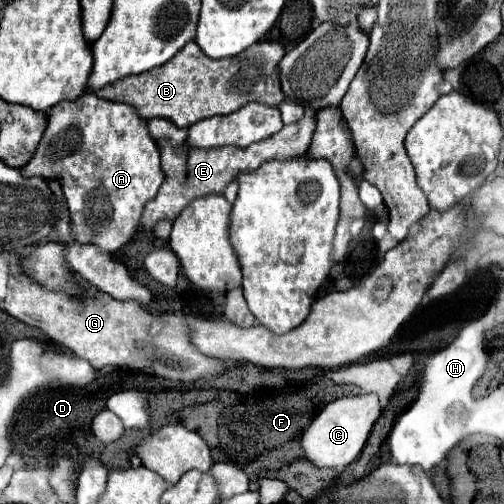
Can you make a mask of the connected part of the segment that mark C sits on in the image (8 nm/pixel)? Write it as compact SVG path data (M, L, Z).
M375 394L345 396L329 402L301 436L301 448L305 452L305 458L317 468L333 468L335 472L343 472L361 454L379 414L381 406Z

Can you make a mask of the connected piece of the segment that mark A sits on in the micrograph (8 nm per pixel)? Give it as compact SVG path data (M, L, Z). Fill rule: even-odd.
M85 92L77 100L61 102L49 110L47 130L43 132L35 158L31 158L27 166L21 166L21 170L27 176L57 180L67 198L75 240L81 244L95 244L105 252L115 252L133 238L145 202L157 194L163 182L159 150L145 128L145 120L135 114L133 106L101 100L93 92Z

